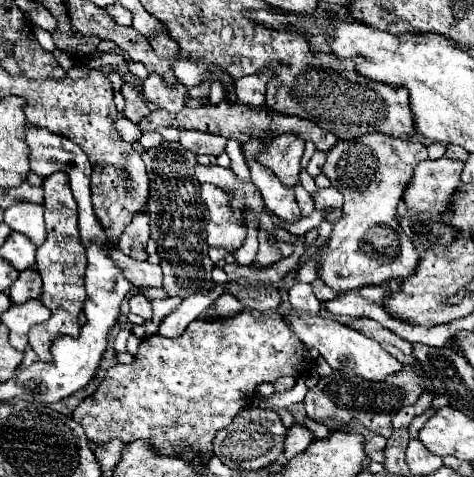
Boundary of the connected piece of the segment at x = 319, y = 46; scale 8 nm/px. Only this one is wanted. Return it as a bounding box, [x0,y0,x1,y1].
[308,35,332,53]

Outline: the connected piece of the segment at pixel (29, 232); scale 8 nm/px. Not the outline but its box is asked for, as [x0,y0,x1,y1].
[4,203,46,247]

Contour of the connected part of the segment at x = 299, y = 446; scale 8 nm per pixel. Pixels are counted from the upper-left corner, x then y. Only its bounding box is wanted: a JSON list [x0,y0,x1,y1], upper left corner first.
[282,421,314,459]

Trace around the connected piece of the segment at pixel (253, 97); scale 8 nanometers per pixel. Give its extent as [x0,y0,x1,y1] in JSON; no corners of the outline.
[236,73,272,105]

